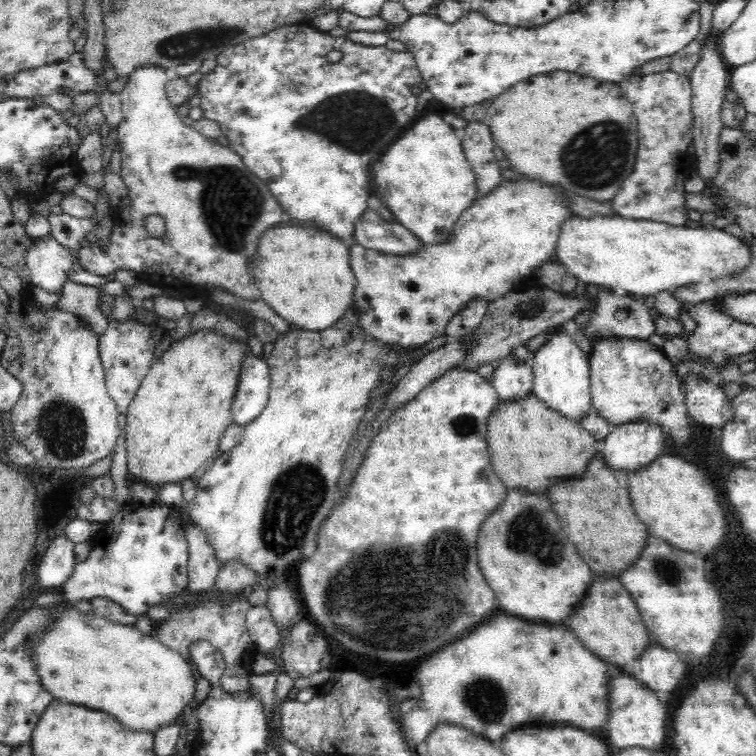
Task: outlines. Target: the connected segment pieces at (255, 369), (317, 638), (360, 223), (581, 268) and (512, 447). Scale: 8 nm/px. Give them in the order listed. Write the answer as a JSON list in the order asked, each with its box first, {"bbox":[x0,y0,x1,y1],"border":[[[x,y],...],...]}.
[{"bbox":[231,354,271,427],"border":[[[254,354],[244,357],[244,364],[239,368],[238,390],[236,390],[231,404],[234,424],[245,427],[261,414],[269,401],[270,386],[271,376],[267,360],[261,359],[260,356],[256,357]]]},{"bbox":[277,619,331,680],"border":[[[298,619],[294,622],[294,626],[282,638],[277,652],[282,659],[284,672],[292,680],[310,678],[331,664],[324,638],[308,620]]]},{"bbox":[354,210,423,253],"border":[[[366,210],[359,216],[354,230],[354,242],[378,252],[414,253],[423,242],[400,223],[382,220],[376,212]]]},{"bbox":[555,215,751,296],"border":[[[620,215],[593,217],[570,216],[559,228],[559,237],[555,246],[555,261],[567,268],[579,281],[598,282],[613,293],[625,293],[631,296],[654,296],[656,293],[672,291],[676,287],[696,284],[702,279],[731,277],[741,273],[750,260],[751,245],[731,233],[712,226],[688,228],[672,226],[651,220],[632,220]]]},{"bbox":[486,393,600,495],"border":[[[531,393],[514,402],[499,400],[487,424],[486,446],[494,472],[508,489],[544,495],[554,484],[580,479],[600,445],[580,422],[552,411]]]}]

